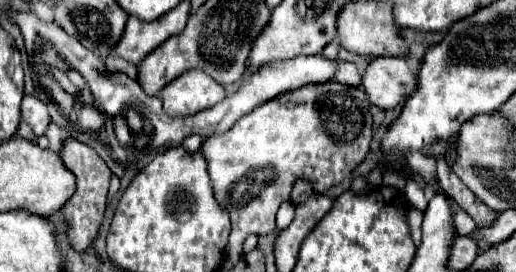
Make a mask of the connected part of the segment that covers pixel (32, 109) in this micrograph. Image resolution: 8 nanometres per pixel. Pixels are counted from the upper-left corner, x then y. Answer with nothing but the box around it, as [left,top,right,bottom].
[21,96,51,136]

